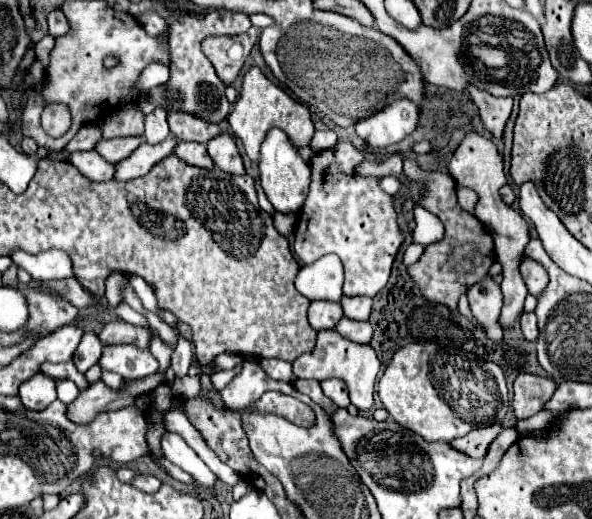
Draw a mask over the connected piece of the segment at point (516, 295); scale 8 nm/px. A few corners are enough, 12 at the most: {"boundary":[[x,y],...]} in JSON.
{"boundary":[[471,130],[447,168],[479,194],[475,216],[503,264],[499,324],[511,330],[527,296],[519,274],[529,228],[499,194],[503,158]]}

